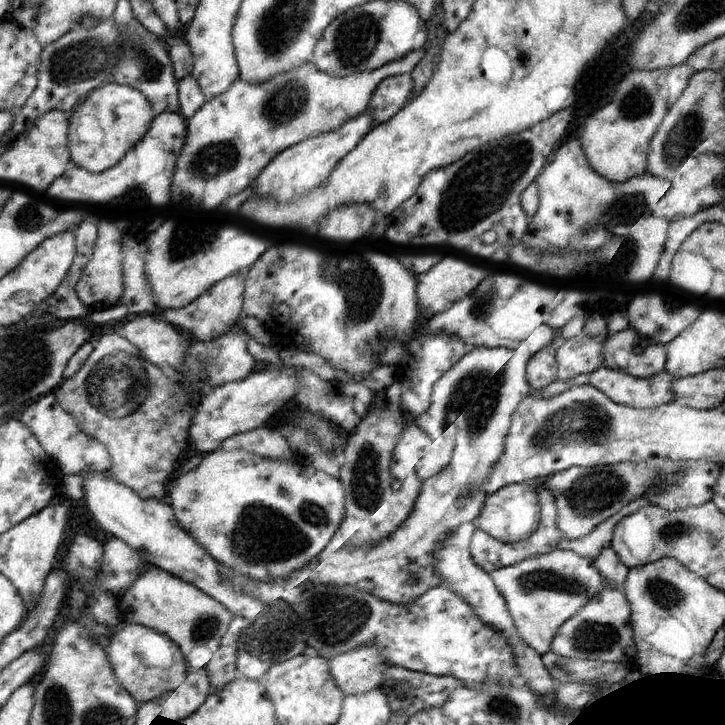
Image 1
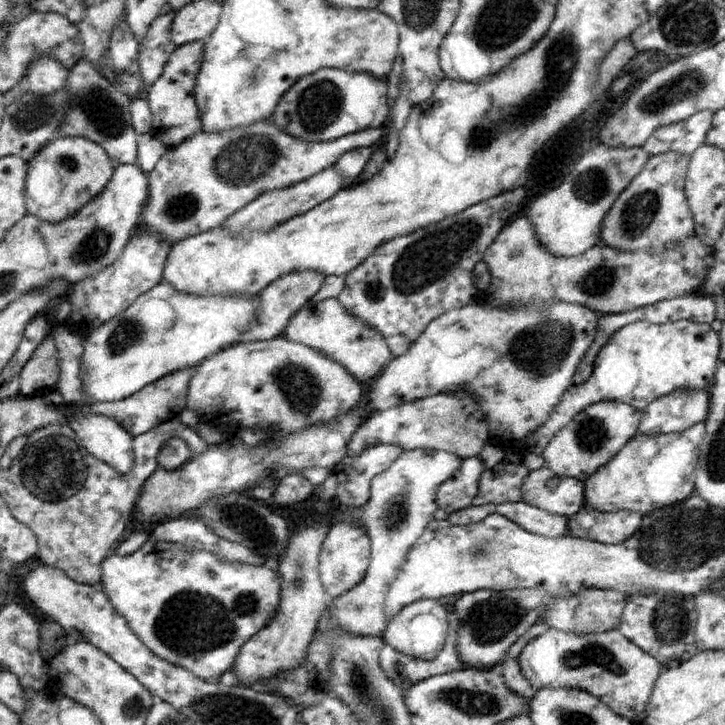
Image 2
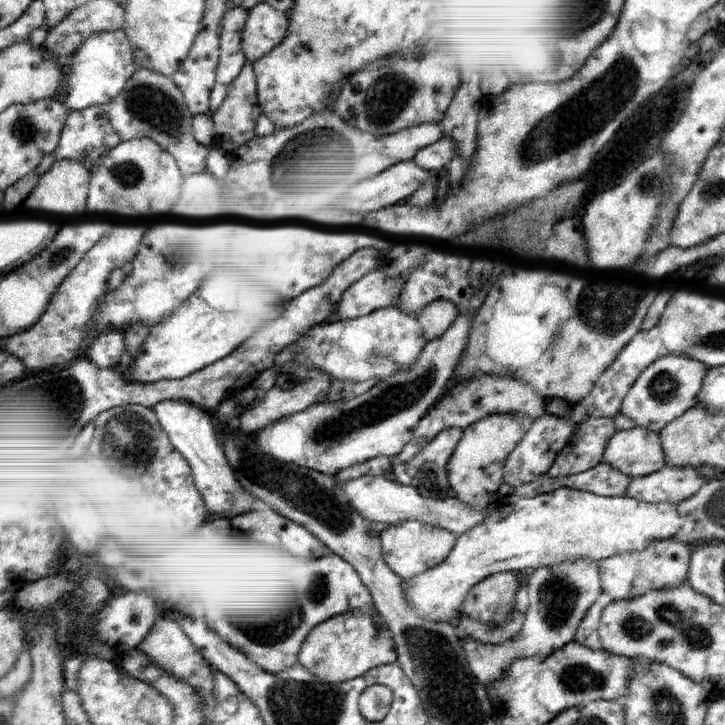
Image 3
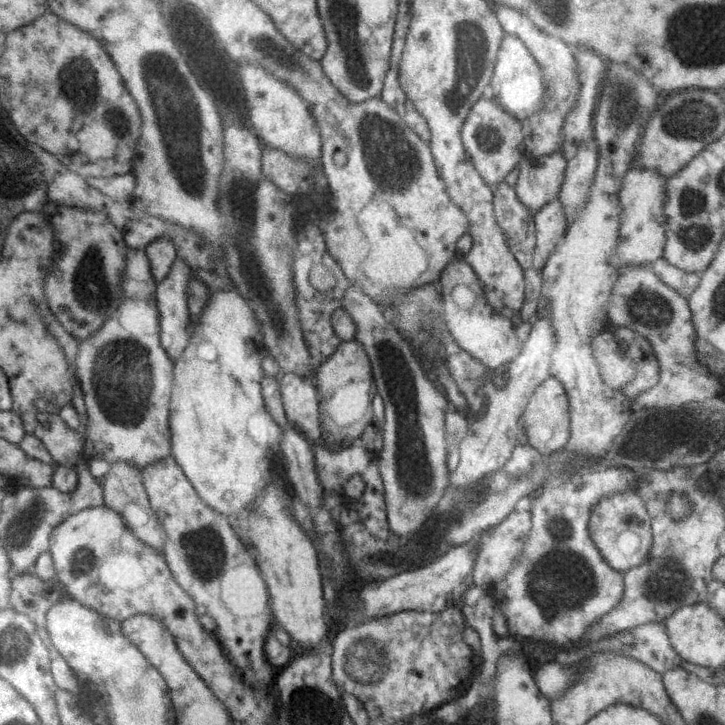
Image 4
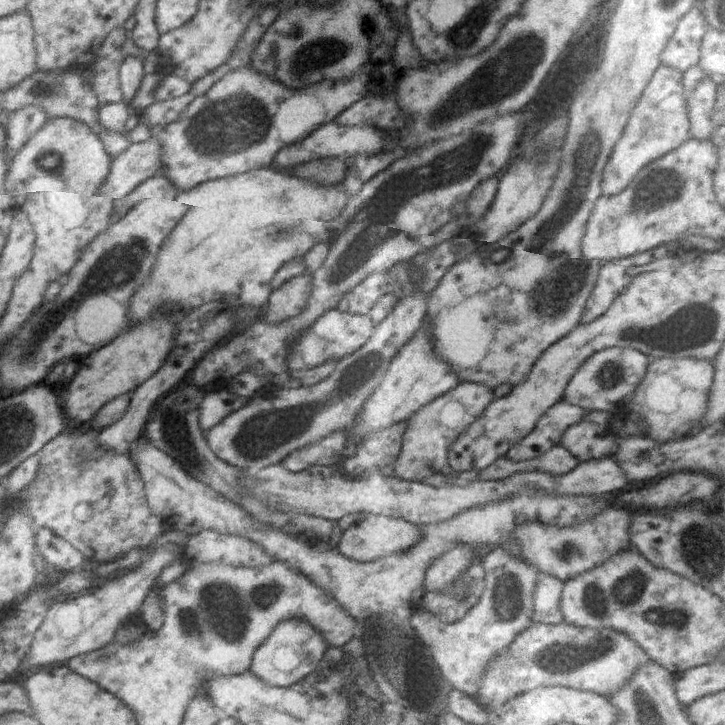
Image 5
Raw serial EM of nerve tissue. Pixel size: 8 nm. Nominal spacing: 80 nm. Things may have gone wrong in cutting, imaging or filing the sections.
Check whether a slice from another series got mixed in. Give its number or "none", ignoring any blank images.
none

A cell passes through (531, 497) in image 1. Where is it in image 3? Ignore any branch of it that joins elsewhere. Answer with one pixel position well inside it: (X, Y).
(492, 601)

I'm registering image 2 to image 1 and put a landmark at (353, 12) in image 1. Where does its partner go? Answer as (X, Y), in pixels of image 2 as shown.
(317, 83)

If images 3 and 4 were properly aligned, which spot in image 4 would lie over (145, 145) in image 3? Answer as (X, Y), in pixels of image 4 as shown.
(61, 534)

